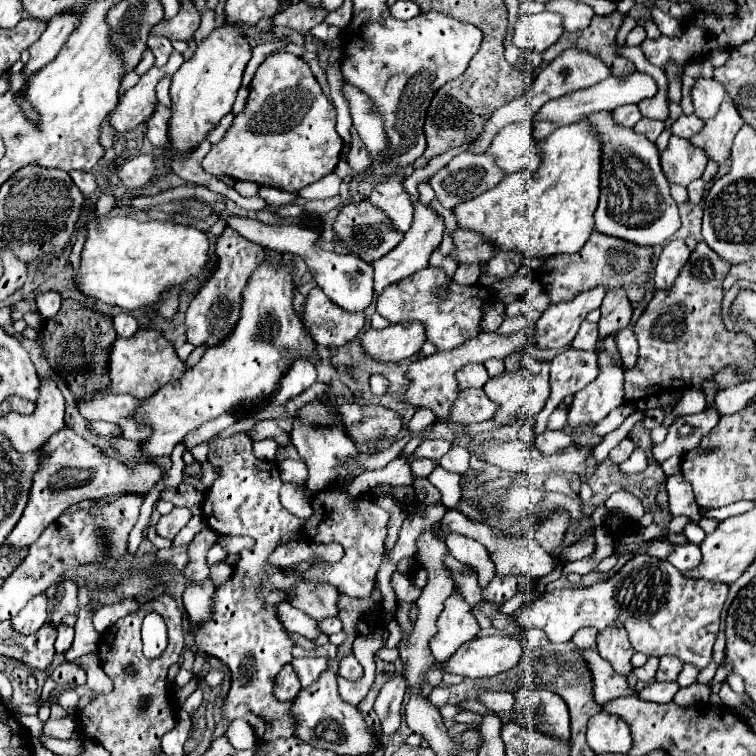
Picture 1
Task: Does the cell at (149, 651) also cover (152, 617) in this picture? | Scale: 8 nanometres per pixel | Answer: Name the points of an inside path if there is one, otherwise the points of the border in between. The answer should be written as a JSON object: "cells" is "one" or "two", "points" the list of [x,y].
{"cells":"one","points":[[152,634]]}

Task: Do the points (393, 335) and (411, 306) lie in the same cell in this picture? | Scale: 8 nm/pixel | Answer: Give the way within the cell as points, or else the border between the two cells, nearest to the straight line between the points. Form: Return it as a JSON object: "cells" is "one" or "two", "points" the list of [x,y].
{"cells":"two","points":[[390,325],[405,322],[421,323],[425,327],[425,336],[427,337],[427,341]]}

